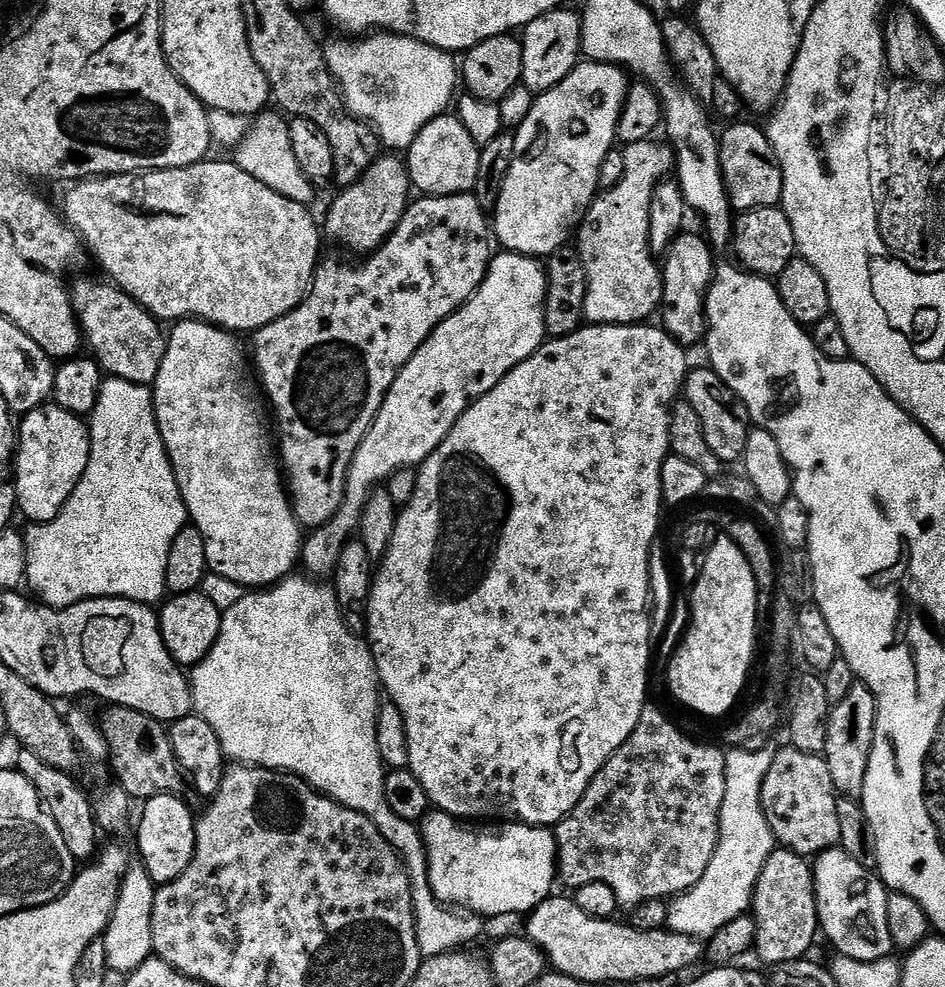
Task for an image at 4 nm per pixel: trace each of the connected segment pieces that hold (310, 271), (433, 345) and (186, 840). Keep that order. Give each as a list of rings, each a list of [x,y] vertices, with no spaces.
[[[205,158],[199,164],[191,164],[185,168],[160,168],[156,172],[142,172],[127,176],[101,176],[89,178],[73,183],[64,192],[64,208],[62,216],[69,228],[80,237],[83,247],[92,251],[94,259],[100,263],[100,268],[109,276],[115,287],[125,292],[131,300],[136,301],[142,307],[155,316],[161,322],[179,322],[182,320],[203,320],[206,324],[215,324],[233,334],[249,332],[255,334],[261,328],[265,328],[270,322],[285,316],[287,312],[293,312],[304,301],[308,289],[312,286],[312,277],[316,275],[318,261],[321,259],[320,238],[321,229],[312,221],[309,209],[303,204],[294,202],[258,182],[258,178],[250,178],[246,170],[242,170],[231,159],[212,160]]]
[[[507,250],[493,255],[488,273],[484,275],[484,281],[476,293],[453,316],[446,318],[432,331],[427,342],[412,355],[408,365],[390,386],[372,429],[360,443],[364,447],[364,456],[368,456],[368,444],[376,440],[376,452],[380,452],[380,444],[384,444],[384,448],[392,448],[392,452],[396,452],[392,460],[400,460],[400,469],[415,469],[448,437],[460,415],[474,401],[494,390],[494,386],[498,386],[498,382],[502,382],[510,370],[517,368],[539,350],[546,340],[544,300],[548,296],[548,272],[540,264],[543,263],[539,259]]]
[[[176,794],[150,798],[143,801],[144,813],[141,811],[138,816],[138,827],[134,835],[136,834],[136,844],[140,847],[139,859],[156,886],[169,884],[171,880],[182,875],[186,866],[190,866],[194,854],[196,820],[180,798]]]

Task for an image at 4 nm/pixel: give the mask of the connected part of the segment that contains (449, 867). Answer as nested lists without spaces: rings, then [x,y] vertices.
[[[439,810],[429,811],[422,821],[424,849],[427,852],[428,884],[445,906],[468,909],[481,918],[531,913],[528,905],[528,832],[529,824],[500,822],[495,826],[477,826]]]

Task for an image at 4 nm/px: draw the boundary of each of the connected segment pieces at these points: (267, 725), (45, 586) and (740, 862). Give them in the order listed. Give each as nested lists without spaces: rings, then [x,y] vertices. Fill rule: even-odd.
[[[293,574],[279,584],[271,585],[263,590],[249,591],[240,602],[235,603],[230,610],[222,614],[220,633],[212,647],[212,653],[200,664],[195,665],[190,672],[190,689],[192,693],[192,706],[195,715],[200,716],[210,724],[210,730],[218,734],[218,742],[222,746],[225,757],[237,764],[251,764],[254,768],[271,768],[273,772],[286,772],[289,776],[298,776],[304,783],[330,799],[338,801],[342,806],[362,814],[368,821],[376,826],[385,840],[408,840],[412,836],[412,829],[417,825],[411,820],[398,818],[390,806],[386,806],[384,793],[384,778],[386,769],[380,761],[378,744],[376,742],[376,718],[378,705],[381,703],[381,693],[378,691],[376,679],[376,662],[365,641],[360,640],[355,631],[349,628],[348,621],[339,602],[336,601],[335,591],[331,587],[323,588],[323,583],[313,582],[300,574]]]
[[[105,379],[90,417],[90,431],[92,445],[88,465],[64,509],[48,524],[32,524],[23,537],[27,583],[32,583],[33,590],[40,595],[37,597],[50,608],[69,608],[83,600],[97,598],[159,605],[168,587],[166,562],[170,546],[190,517],[158,430],[152,388],[129,380]]]
[[[771,747],[753,752],[732,750],[727,753],[724,762],[726,798],[720,811],[720,841],[716,847],[716,857],[710,862],[710,866],[706,866],[706,874],[702,874],[700,881],[691,890],[669,903],[668,928],[671,931],[693,938],[711,938],[719,928],[726,926],[726,922],[745,915],[751,909],[752,895],[762,874],[762,866],[774,850],[774,837],[760,806],[760,784],[766,778],[775,757],[776,752]]]

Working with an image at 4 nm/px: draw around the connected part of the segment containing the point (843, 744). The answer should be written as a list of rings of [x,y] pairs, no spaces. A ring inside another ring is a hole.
[[[856,682],[846,698],[831,705],[827,714],[825,748],[822,753],[828,762],[830,778],[837,793],[859,797],[864,791],[864,779],[870,762],[870,750],[876,729],[876,699],[863,682]]]

